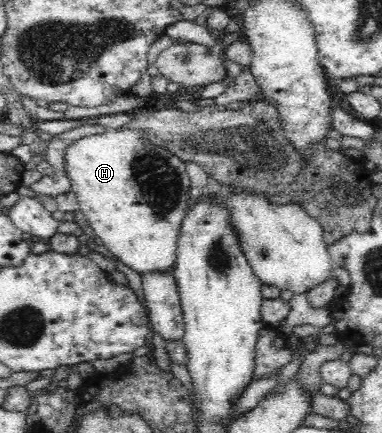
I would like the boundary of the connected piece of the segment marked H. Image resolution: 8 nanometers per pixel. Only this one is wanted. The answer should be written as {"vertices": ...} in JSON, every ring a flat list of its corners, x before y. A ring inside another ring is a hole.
{"vertices":[[122,128,86,136,69,144,65,152,65,169,71,182,71,192,79,201,79,209,114,257,140,275,147,272,173,273,180,227,191,198,186,162,162,145,146,143,143,132]]}

